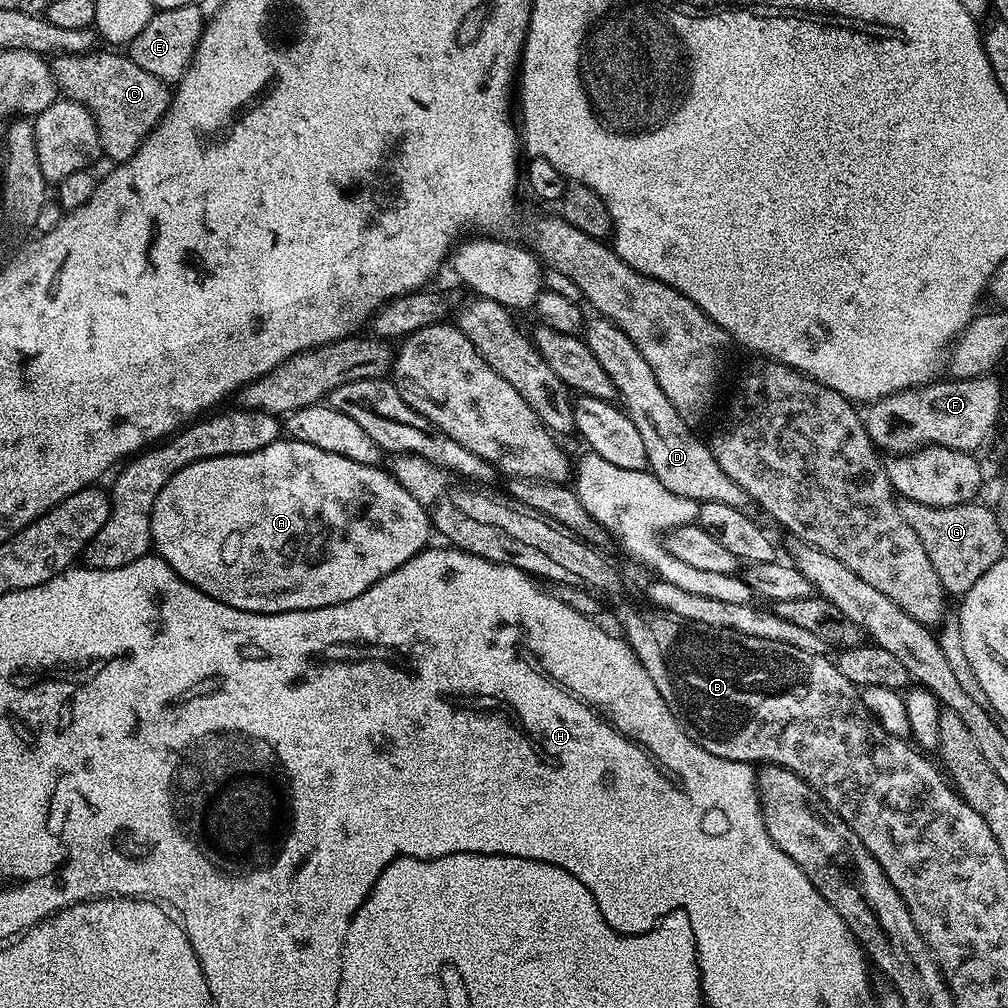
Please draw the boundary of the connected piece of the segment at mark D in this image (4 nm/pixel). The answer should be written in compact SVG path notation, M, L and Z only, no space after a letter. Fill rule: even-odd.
M596 314L585 323L582 338L586 346L590 346L590 354L598 358L602 370L610 374L618 393L619 403L628 417L638 426L638 434L642 434L642 443L646 446L647 470L652 472L666 486L667 490L686 499L697 502L726 502L726 506L734 506L746 513L753 511L754 505L750 494L738 486L718 466L711 447L695 436L693 429L680 416L680 411L662 394L662 386L658 386L658 378L654 378L654 370L650 370L646 358L638 354L638 346L622 334L622 330L614 322Z

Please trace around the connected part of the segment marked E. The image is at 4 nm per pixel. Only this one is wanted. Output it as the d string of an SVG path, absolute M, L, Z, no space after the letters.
M196 2L178 6L178 10L156 12L150 18L150 22L146 22L146 26L142 26L142 30L138 30L138 34L134 34L134 38L128 41L126 55L134 62L138 62L142 70L154 74L154 78L158 78L162 83L175 85L184 77L184 71L194 58L196 47L204 33L205 23L206 16L200 13Z

